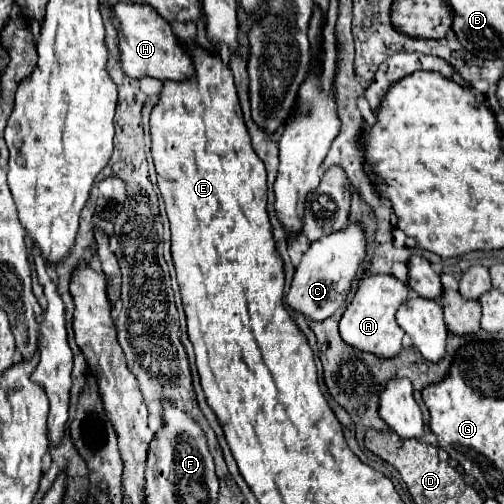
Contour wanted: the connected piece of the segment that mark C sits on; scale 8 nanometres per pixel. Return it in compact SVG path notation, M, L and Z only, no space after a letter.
M351 223L349 227L311 243L311 247L305 251L301 263L295 269L295 277L287 293L289 309L305 315L311 321L323 321L331 317L341 305L345 305L363 257L365 257L365 233L359 223Z

